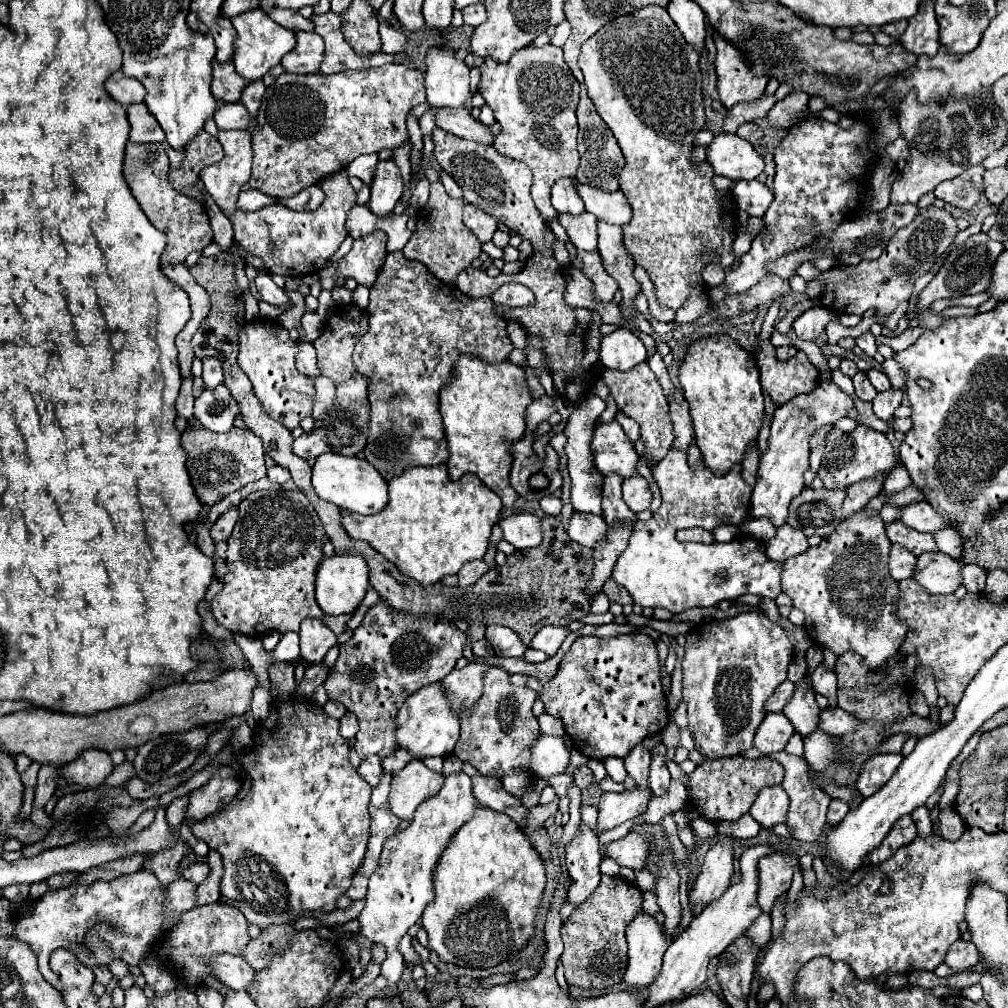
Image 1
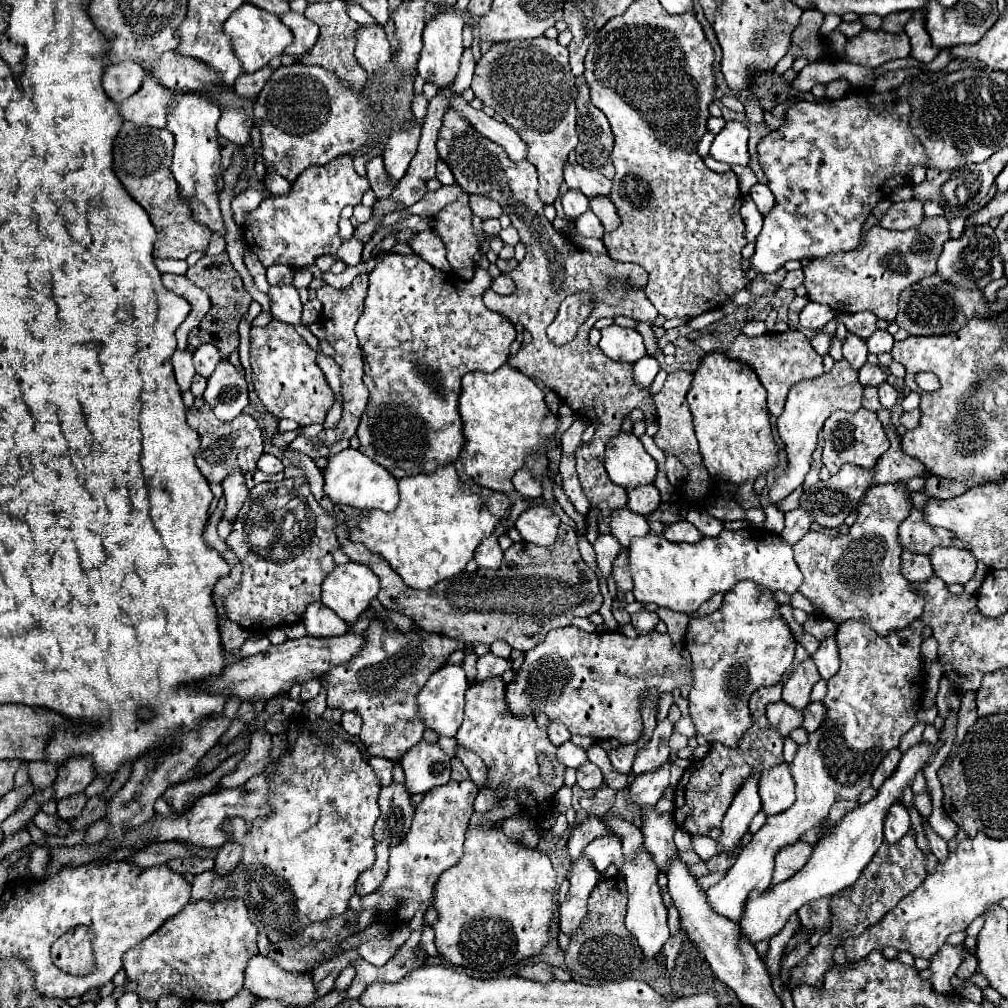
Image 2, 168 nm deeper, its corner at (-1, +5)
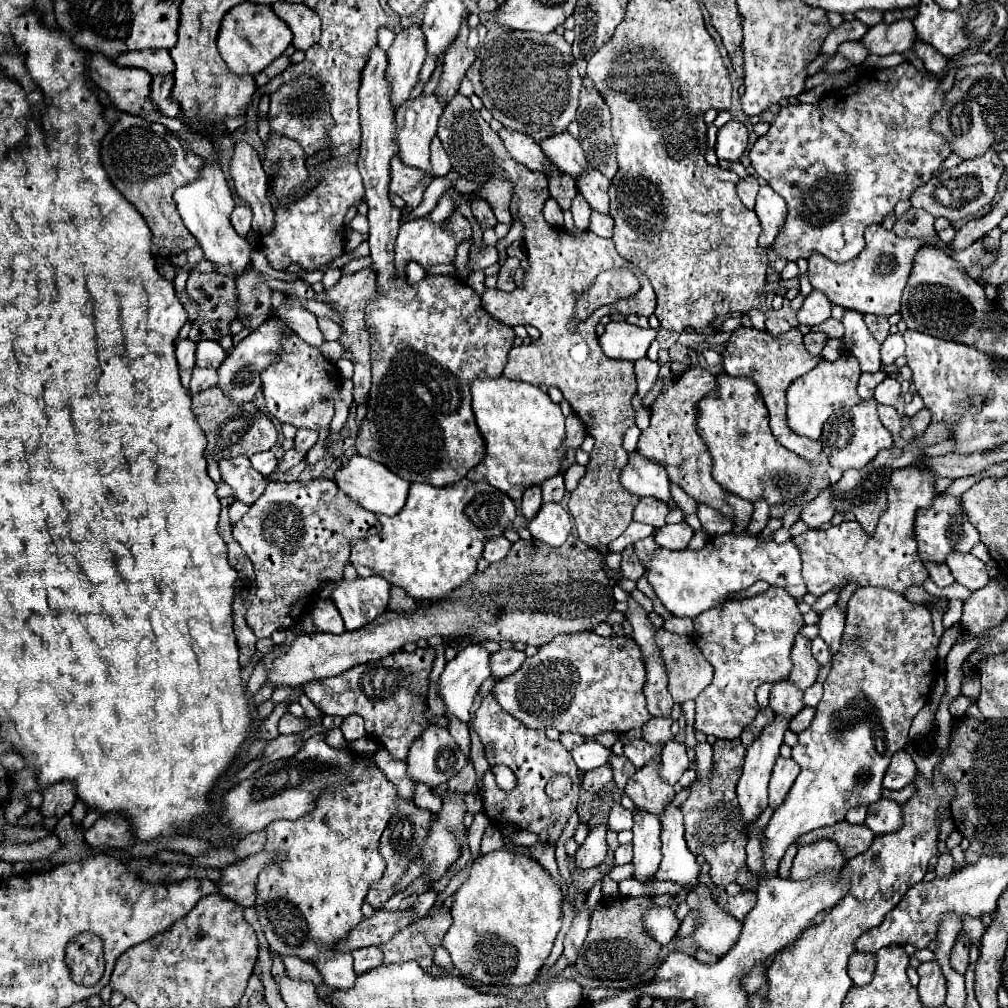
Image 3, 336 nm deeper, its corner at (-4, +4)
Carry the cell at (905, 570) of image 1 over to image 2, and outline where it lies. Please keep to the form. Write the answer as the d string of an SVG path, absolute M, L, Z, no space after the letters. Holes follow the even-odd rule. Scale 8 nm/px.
M910 550L902 552L902 572L910 582L922 582L934 576L932 564L924 554L912 554Z

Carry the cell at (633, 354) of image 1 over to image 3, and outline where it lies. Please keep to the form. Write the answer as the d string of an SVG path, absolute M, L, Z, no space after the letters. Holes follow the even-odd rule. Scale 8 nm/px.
M611 321L605 327L605 333L599 337L599 343L603 353L611 359L637 361L645 357L655 335L655 329L641 329L627 321Z

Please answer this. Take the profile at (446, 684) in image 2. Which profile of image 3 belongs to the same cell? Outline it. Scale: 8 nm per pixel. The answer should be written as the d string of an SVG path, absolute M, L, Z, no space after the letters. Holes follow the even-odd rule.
M481 643L461 647L453 661L449 661L439 679L439 693L445 701L447 713L461 721L469 721L469 709L481 687L491 675L489 651Z

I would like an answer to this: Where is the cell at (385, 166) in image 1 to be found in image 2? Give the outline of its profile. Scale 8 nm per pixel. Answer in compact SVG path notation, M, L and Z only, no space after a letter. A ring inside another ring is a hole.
M420 126L412 128L394 128L390 132L390 138L384 146L384 168L388 174L388 180L396 184L408 170L408 164L412 156L416 154L416 146L420 140Z

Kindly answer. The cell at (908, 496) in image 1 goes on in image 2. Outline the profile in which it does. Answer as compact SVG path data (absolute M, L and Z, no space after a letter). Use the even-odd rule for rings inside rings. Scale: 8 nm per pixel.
M928 476L926 486L924 486L924 494L930 496L930 498L954 498L954 496L960 496L962 492L966 492L966 490L968 488L964 484L940 480L938 476Z

